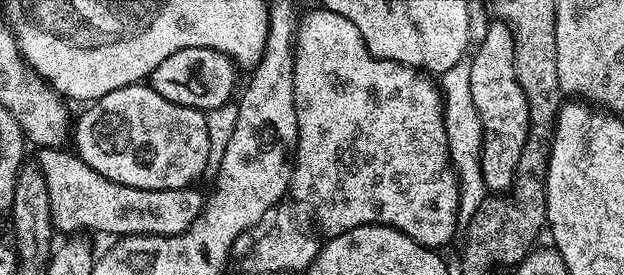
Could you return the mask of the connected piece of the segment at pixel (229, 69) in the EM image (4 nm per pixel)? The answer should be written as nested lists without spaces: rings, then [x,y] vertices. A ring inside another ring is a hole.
[[[187,48],[178,50],[178,54],[170,54],[162,66],[155,68],[150,77],[150,87],[170,102],[207,110],[227,104],[233,99],[237,91],[236,75],[236,63],[226,54],[209,48]]]

